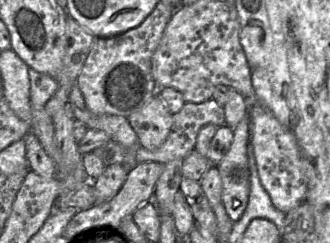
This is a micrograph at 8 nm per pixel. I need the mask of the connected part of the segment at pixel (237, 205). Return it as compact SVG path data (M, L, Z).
M249 117L243 118L232 130L232 144L216 167L222 180L221 203L229 218L236 222L243 215L250 194L247 154L250 139Z

